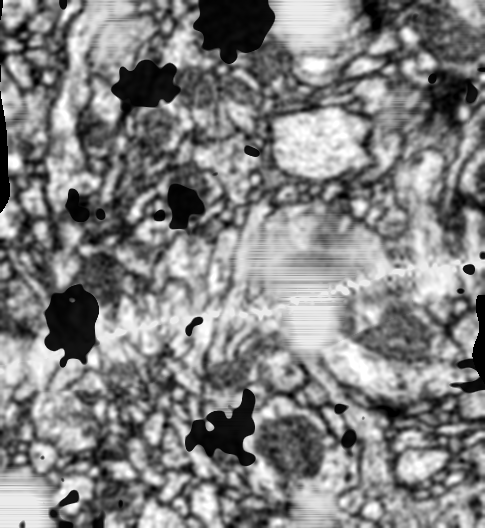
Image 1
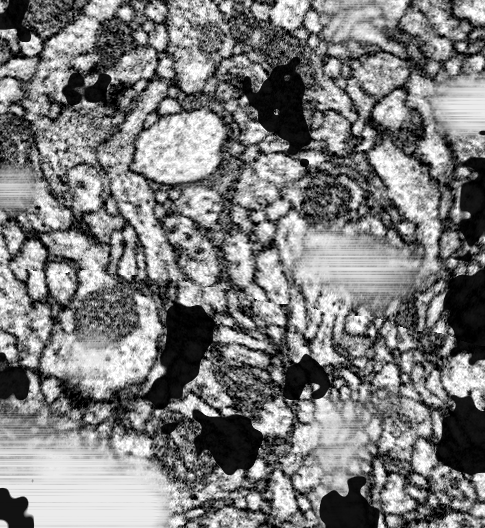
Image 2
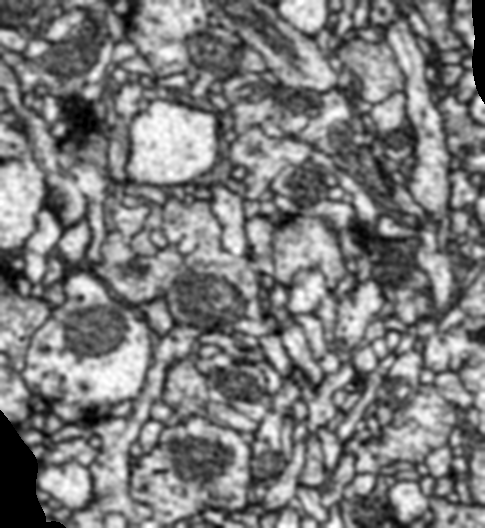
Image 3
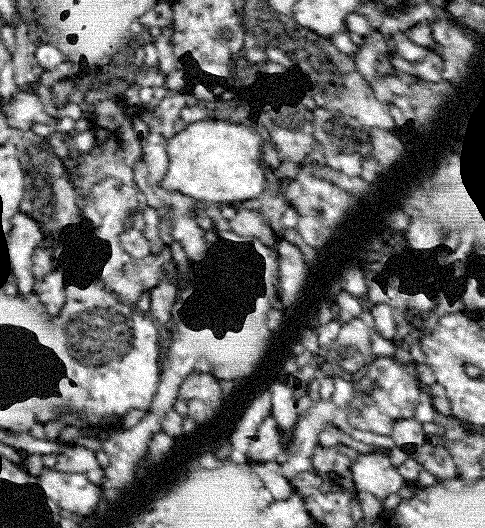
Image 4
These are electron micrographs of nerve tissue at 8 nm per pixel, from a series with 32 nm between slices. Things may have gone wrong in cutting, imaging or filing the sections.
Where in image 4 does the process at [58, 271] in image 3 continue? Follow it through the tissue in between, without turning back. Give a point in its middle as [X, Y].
[42, 260]

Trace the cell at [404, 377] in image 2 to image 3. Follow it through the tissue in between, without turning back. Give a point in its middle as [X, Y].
[437, 354]

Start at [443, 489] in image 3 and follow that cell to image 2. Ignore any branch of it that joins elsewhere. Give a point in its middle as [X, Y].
[416, 492]

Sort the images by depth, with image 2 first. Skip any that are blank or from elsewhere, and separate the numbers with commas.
2, 4, 1, 3

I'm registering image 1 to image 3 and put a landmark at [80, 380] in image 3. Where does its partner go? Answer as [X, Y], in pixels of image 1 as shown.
[405, 382]

